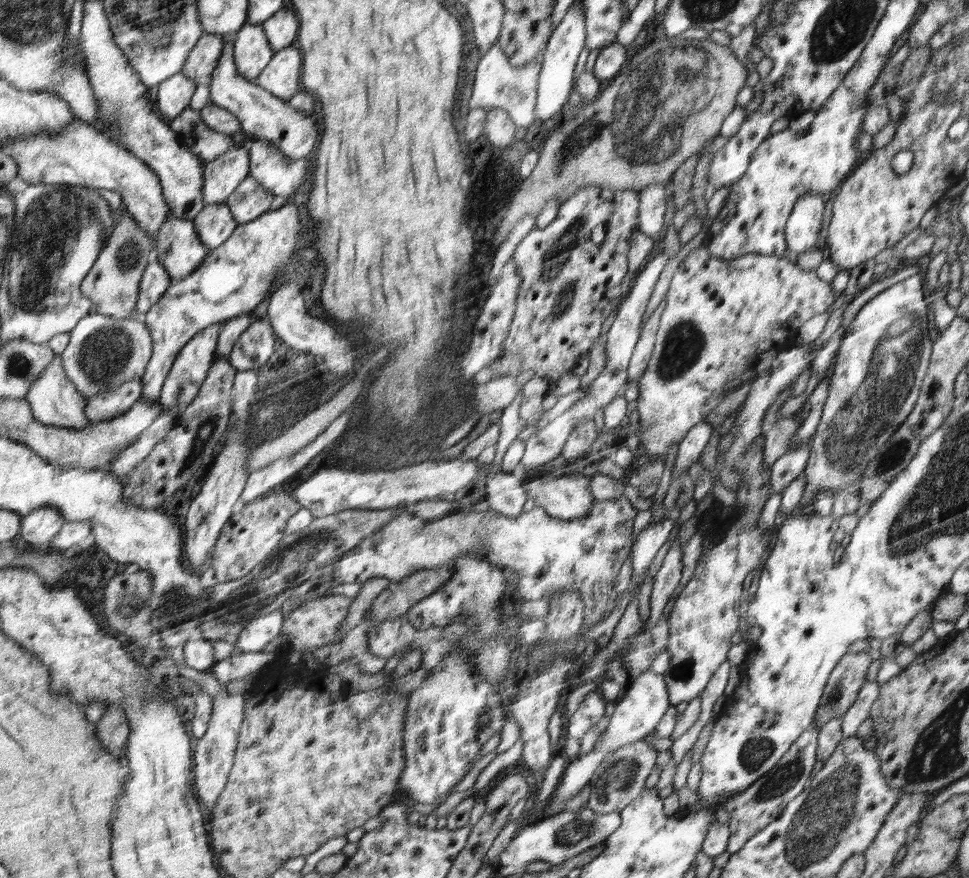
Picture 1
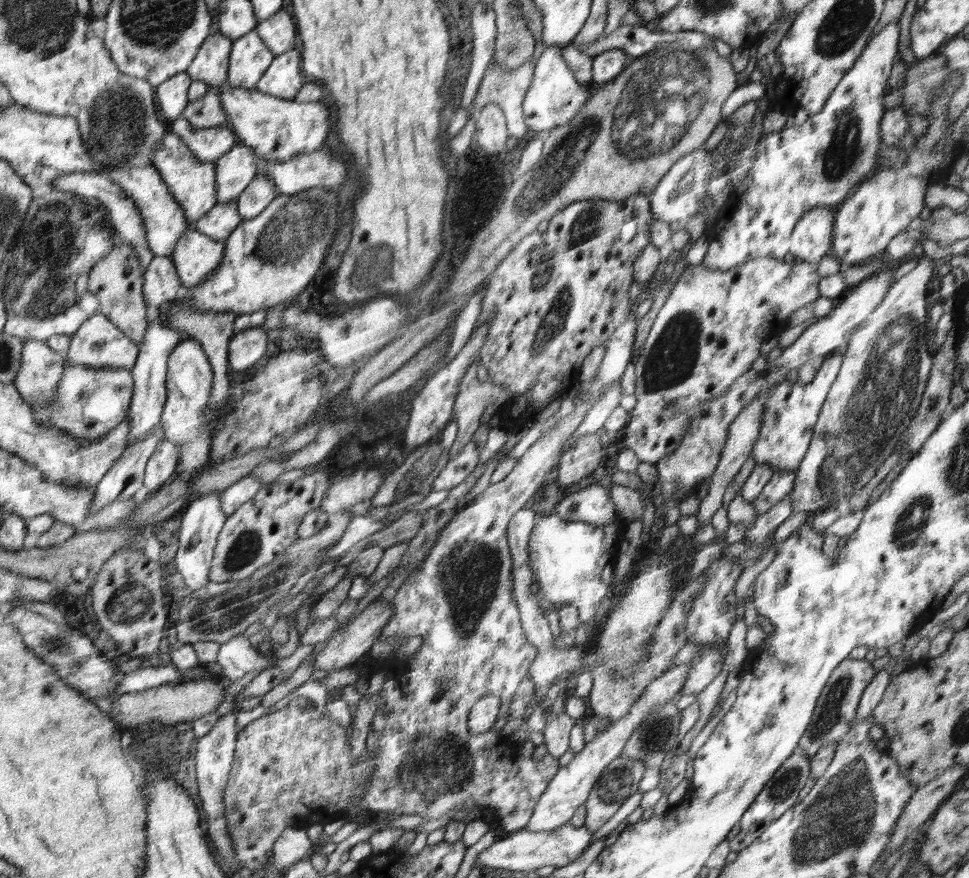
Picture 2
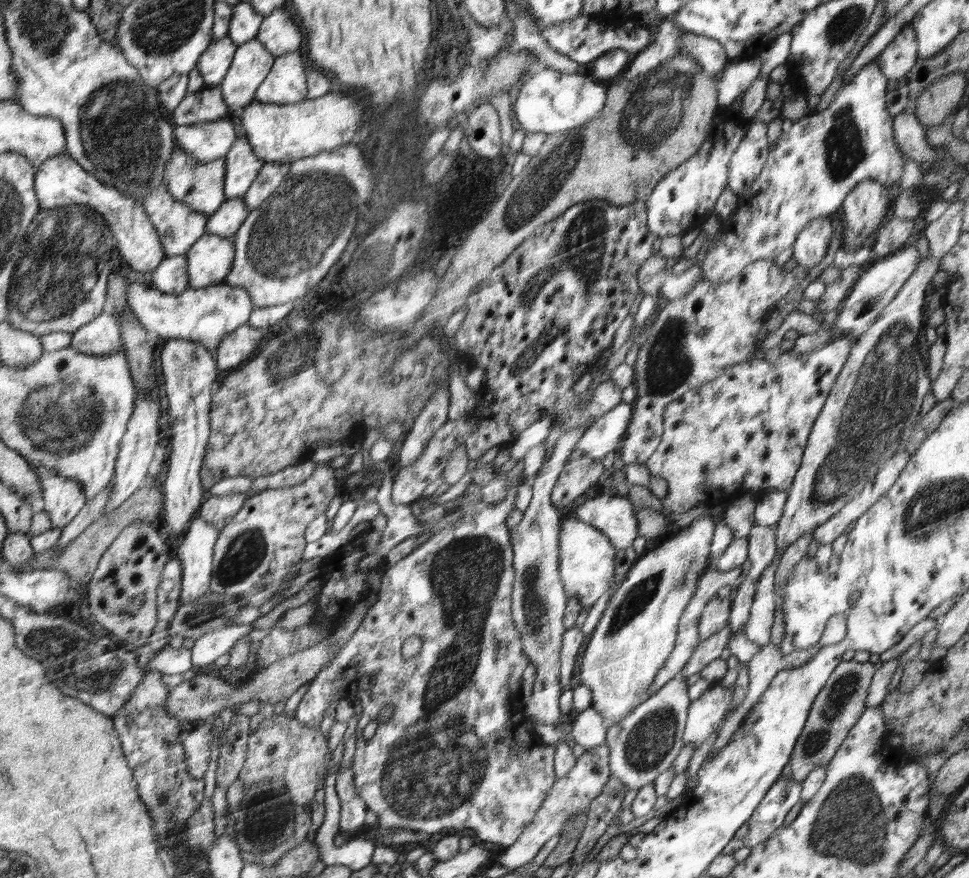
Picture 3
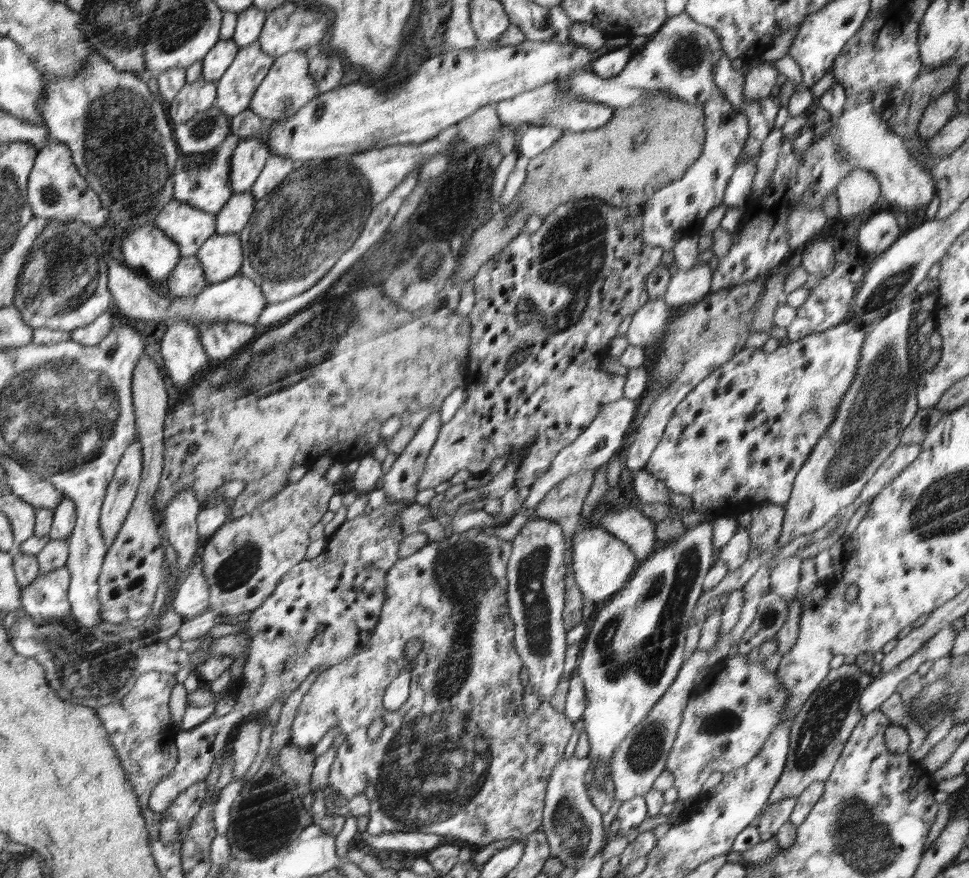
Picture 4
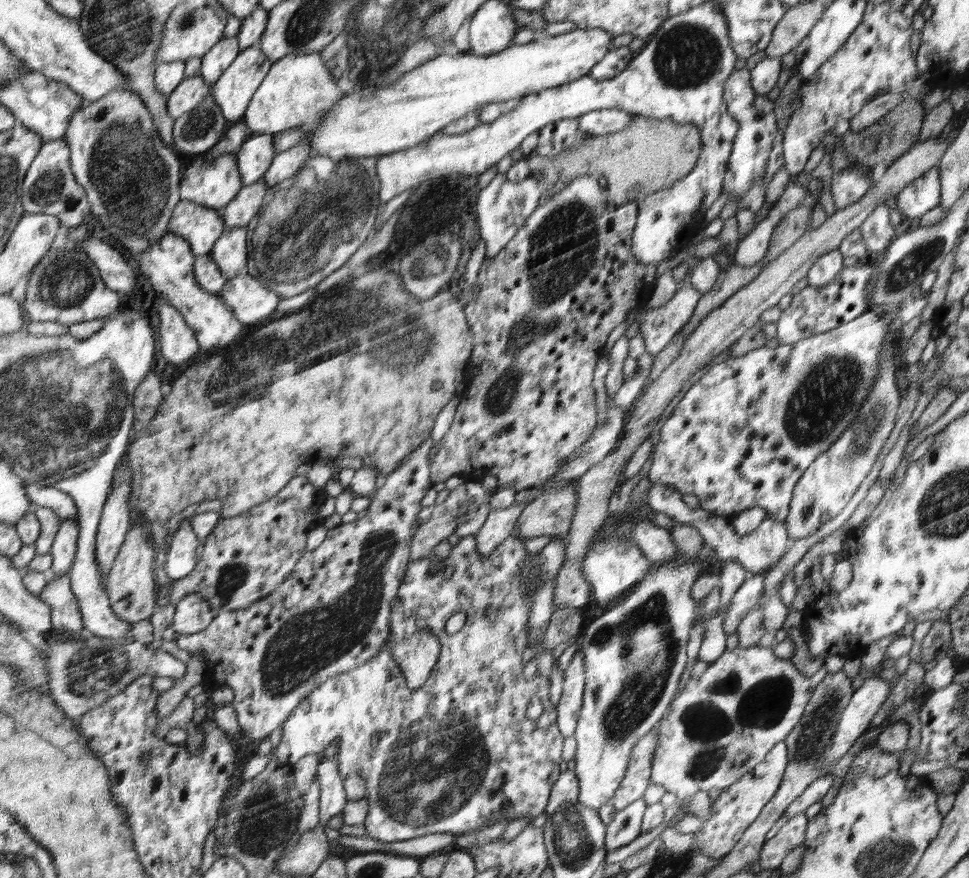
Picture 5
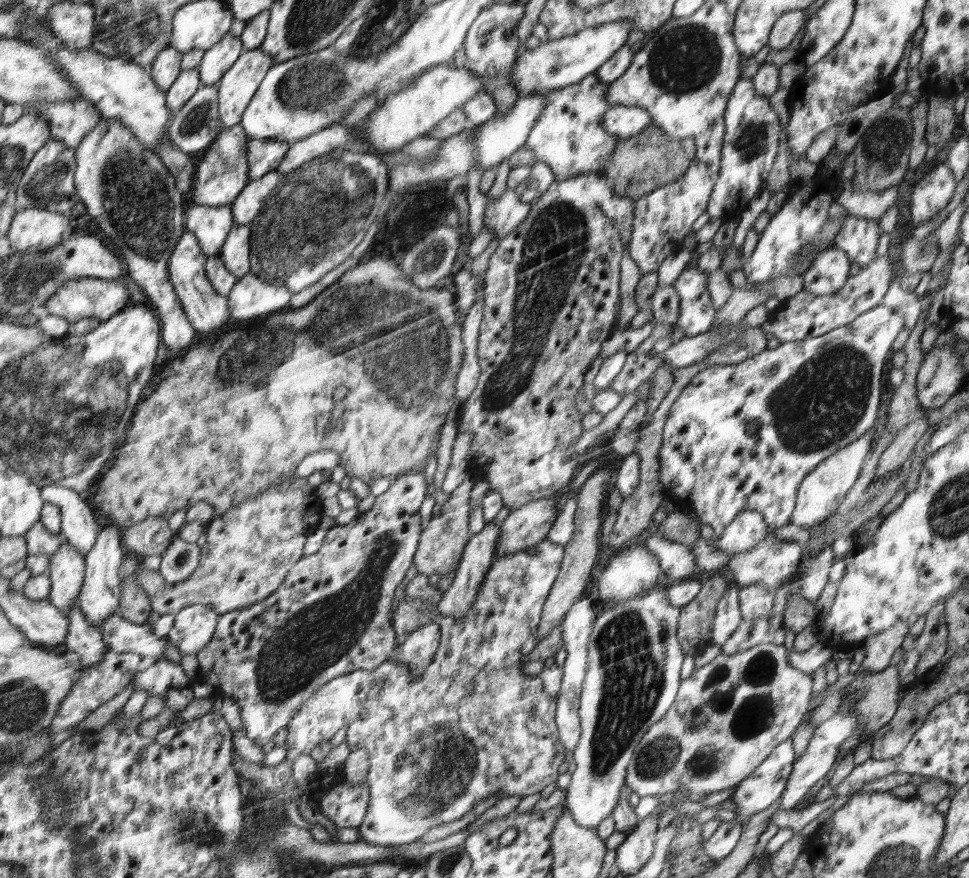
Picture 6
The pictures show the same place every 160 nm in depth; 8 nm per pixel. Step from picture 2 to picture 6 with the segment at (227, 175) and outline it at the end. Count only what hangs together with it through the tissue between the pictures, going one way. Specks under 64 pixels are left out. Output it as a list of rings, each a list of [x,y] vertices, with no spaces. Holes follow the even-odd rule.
[[[250,138],[247,142],[247,164],[250,181],[276,172],[283,163],[291,143],[267,138]]]

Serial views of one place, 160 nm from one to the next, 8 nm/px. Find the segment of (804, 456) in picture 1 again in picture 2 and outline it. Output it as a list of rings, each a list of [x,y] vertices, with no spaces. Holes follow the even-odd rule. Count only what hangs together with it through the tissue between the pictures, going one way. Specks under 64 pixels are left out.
[[[781,470],[774,472],[767,486],[760,492],[760,495],[750,502],[758,515],[768,513],[778,502],[786,499],[794,489],[796,470]]]

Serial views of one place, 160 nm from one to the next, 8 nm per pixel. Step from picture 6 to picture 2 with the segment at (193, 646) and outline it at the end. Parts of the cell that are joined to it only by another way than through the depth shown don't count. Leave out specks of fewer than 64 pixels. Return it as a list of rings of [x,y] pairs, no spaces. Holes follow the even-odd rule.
[[[222,492],[208,493],[208,495],[198,497],[182,511],[182,524],[180,524],[180,534],[178,534],[180,546],[178,546],[178,554],[175,558],[176,570],[192,592],[209,582],[215,547],[218,545],[219,533],[225,526],[226,515],[223,511]]]

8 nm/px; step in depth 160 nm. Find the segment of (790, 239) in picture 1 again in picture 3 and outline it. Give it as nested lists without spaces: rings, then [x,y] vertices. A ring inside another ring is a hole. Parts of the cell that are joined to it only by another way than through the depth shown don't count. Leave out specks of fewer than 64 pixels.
[[[829,216],[811,220],[792,245],[793,259],[798,265],[812,268],[824,260],[832,236],[832,221]]]

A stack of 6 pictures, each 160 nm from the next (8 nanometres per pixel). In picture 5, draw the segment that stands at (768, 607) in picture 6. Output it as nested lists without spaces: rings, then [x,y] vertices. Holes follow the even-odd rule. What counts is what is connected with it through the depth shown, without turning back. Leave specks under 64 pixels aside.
[[[754,575],[747,578],[730,599],[726,613],[723,616],[723,629],[728,635],[737,631],[742,618],[757,606],[763,594],[765,575]]]

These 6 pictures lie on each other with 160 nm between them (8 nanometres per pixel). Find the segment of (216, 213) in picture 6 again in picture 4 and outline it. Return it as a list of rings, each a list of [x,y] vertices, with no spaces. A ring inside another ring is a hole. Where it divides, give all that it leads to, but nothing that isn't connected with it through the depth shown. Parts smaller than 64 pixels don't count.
[[[172,200],[159,213],[157,225],[179,245],[182,256],[194,256],[216,233],[215,214]]]

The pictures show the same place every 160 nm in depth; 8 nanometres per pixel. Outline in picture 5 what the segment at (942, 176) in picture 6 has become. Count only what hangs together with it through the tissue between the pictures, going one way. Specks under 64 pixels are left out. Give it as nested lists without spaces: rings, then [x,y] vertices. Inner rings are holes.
[[[937,167],[913,180],[896,196],[897,208],[910,218],[921,218],[942,200],[942,179]]]

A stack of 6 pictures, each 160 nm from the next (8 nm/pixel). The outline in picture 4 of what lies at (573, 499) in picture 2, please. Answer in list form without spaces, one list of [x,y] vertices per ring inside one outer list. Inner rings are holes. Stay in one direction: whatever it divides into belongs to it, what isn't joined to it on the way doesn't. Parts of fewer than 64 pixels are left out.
[[[640,508],[623,509],[618,512],[609,510],[601,518],[601,527],[617,539],[625,542],[641,562],[654,555],[656,535],[654,523]]]

